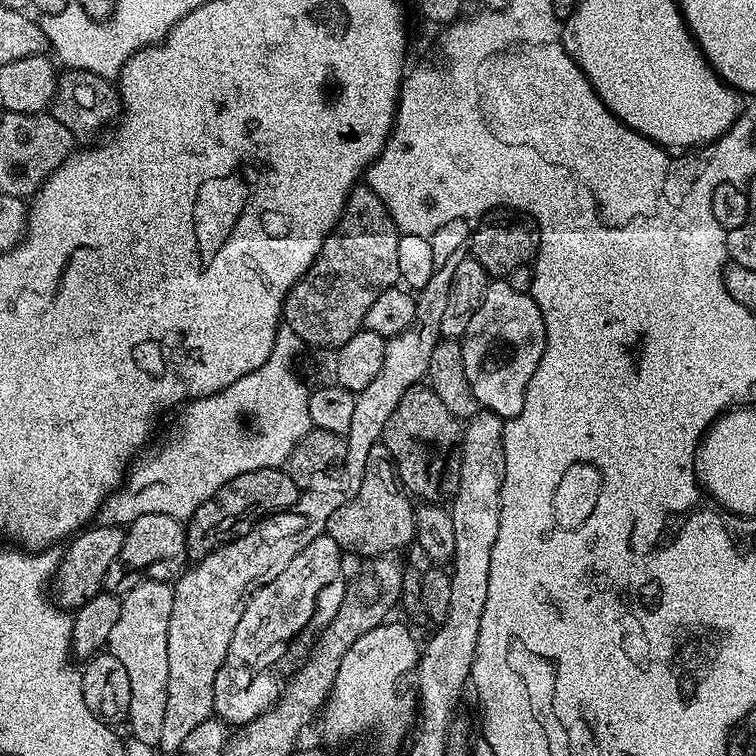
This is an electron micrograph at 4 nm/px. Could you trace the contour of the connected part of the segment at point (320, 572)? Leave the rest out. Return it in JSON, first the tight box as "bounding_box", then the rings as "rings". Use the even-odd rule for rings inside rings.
{"bounding_box":[213,534,346,726],"rings":[[[327,534],[314,538],[307,544],[266,586],[257,588],[254,595],[245,603],[244,613],[238,622],[238,630],[234,630],[234,638],[230,638],[230,650],[226,654],[226,662],[218,670],[218,678],[214,678],[213,713],[229,726],[243,726],[268,711],[280,697],[286,683],[286,677],[307,657],[317,636],[338,614],[338,606],[342,606],[346,576],[344,580],[344,564],[340,561],[342,549],[334,538]]]}

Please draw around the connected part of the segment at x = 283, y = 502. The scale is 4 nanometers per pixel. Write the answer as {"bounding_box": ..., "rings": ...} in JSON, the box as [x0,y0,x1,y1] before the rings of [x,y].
{"bounding_box":[187,467,301,561],"rings":[[[283,467],[250,470],[246,474],[238,474],[238,478],[226,482],[226,486],[222,486],[218,494],[204,502],[192,515],[191,520],[187,521],[189,561],[203,560],[233,535],[232,527],[235,524],[246,523],[248,516],[264,516],[267,512],[284,514],[295,509],[300,501],[301,491],[292,475]]]}

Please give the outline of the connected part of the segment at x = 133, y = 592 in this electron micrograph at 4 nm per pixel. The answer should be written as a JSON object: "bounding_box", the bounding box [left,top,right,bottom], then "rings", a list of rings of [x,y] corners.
{"bounding_box":[107,580,174,746],"rings":[[[147,580],[127,589],[123,593],[120,605],[122,614],[118,614],[114,630],[110,630],[107,651],[111,652],[114,658],[118,658],[122,666],[126,666],[126,674],[130,678],[130,710],[126,724],[127,727],[132,727],[131,735],[137,740],[156,746],[162,738],[162,726],[166,726],[166,638],[170,635],[170,610],[174,610],[173,585],[163,580]]]}

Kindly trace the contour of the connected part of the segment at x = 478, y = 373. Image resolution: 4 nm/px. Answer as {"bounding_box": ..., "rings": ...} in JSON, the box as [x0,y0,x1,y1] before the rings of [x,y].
{"bounding_box":[461,278,546,418],"rings":[[[496,278],[491,281],[478,306],[470,318],[461,343],[462,361],[465,366],[466,379],[470,384],[473,397],[481,409],[493,412],[501,418],[511,418],[522,410],[524,395],[534,370],[546,350],[546,326],[538,306],[529,293],[519,293],[508,285],[507,279]]]}

